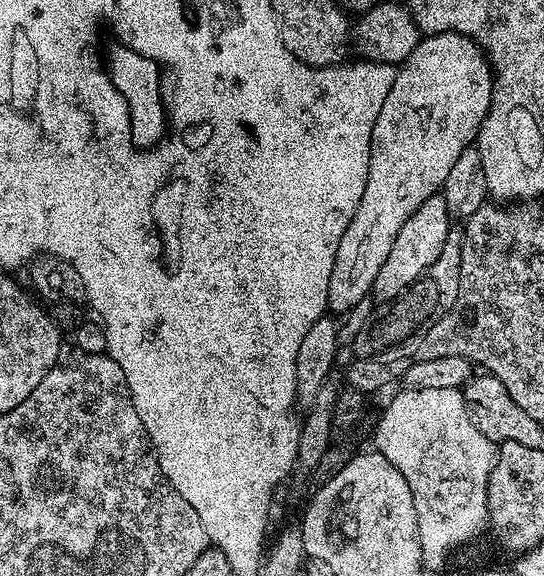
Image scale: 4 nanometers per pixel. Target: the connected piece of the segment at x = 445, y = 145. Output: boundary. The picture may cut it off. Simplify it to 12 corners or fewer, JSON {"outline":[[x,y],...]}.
{"outline":[[430,33],[396,70],[328,309],[372,292],[492,102],[478,42]]}

